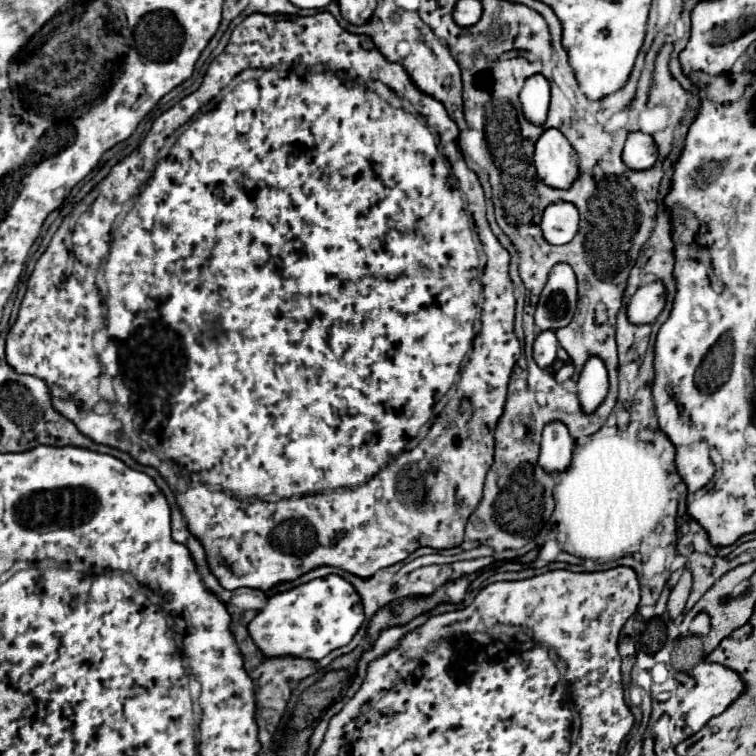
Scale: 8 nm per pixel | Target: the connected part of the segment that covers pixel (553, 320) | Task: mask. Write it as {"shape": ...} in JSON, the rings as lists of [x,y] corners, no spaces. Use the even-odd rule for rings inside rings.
{"shape":[[[568,263],[552,267],[548,283],[536,305],[536,325],[540,331],[556,331],[566,327],[576,311],[576,275]]]}

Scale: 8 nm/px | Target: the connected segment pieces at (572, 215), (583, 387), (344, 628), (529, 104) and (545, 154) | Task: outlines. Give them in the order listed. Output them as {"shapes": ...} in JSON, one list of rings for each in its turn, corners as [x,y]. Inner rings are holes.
{"shapes":[[[[552,203],[542,217],[544,239],[550,245],[566,245],[578,233],[580,215],[572,203]]],[[[590,357],[578,379],[578,399],[584,413],[594,413],[608,393],[608,373],[598,357]]],[[[328,575],[270,597],[254,623],[250,623],[250,637],[264,655],[302,655],[318,661],[330,651],[348,645],[362,623],[364,611],[356,589],[340,575]]],[[[532,75],[526,79],[524,89],[520,91],[520,101],[524,109],[524,117],[534,123],[542,125],[548,115],[548,103],[550,103],[550,83],[542,75]]],[[[546,129],[540,135],[534,165],[542,183],[554,189],[570,189],[570,185],[578,179],[576,153],[558,129]]]]}

